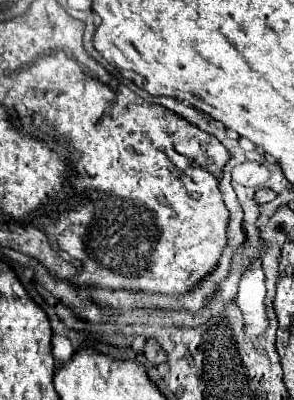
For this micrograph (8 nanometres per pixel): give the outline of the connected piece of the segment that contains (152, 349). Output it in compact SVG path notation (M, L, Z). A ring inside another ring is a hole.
M147 339L143 353L145 353L145 357L147 357L151 363L155 363L155 365L159 365L159 363L165 363L165 361L167 361L165 351L161 349L161 345L159 345L155 339Z

